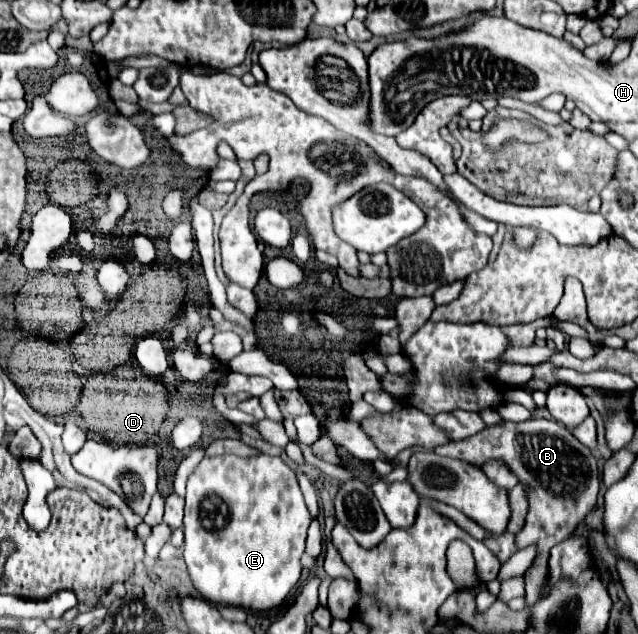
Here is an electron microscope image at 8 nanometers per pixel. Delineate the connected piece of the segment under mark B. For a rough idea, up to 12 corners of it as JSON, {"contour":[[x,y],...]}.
{"contour":[[547,419],[487,427],[435,447],[477,467],[499,459],[529,501],[517,549],[531,607],[551,547],[597,503],[591,449]]}

